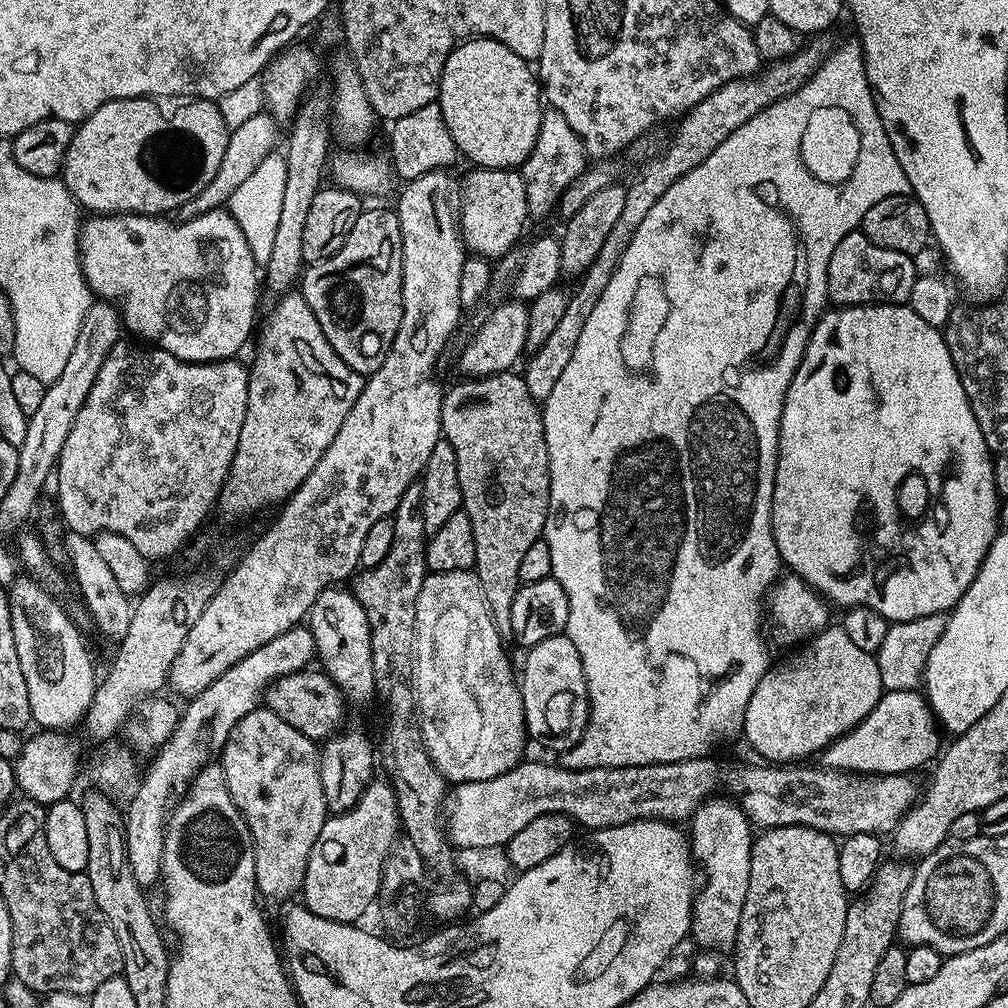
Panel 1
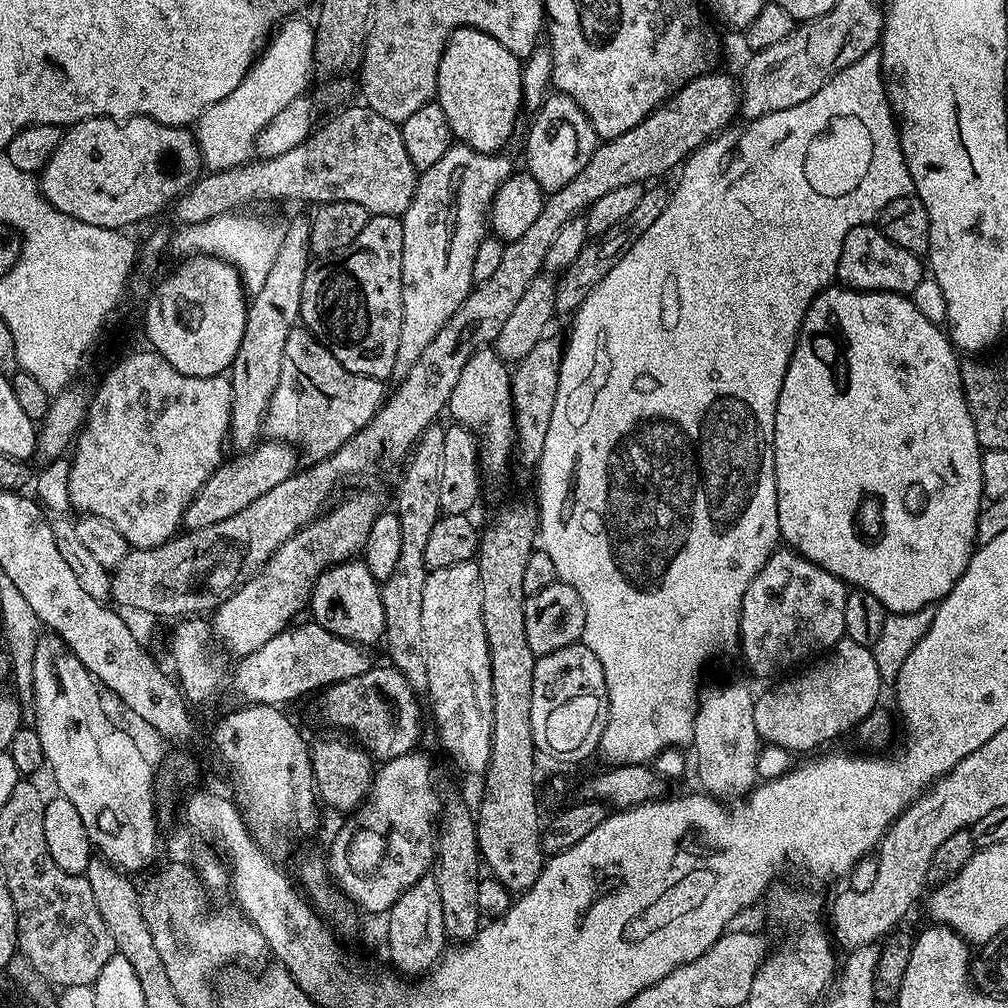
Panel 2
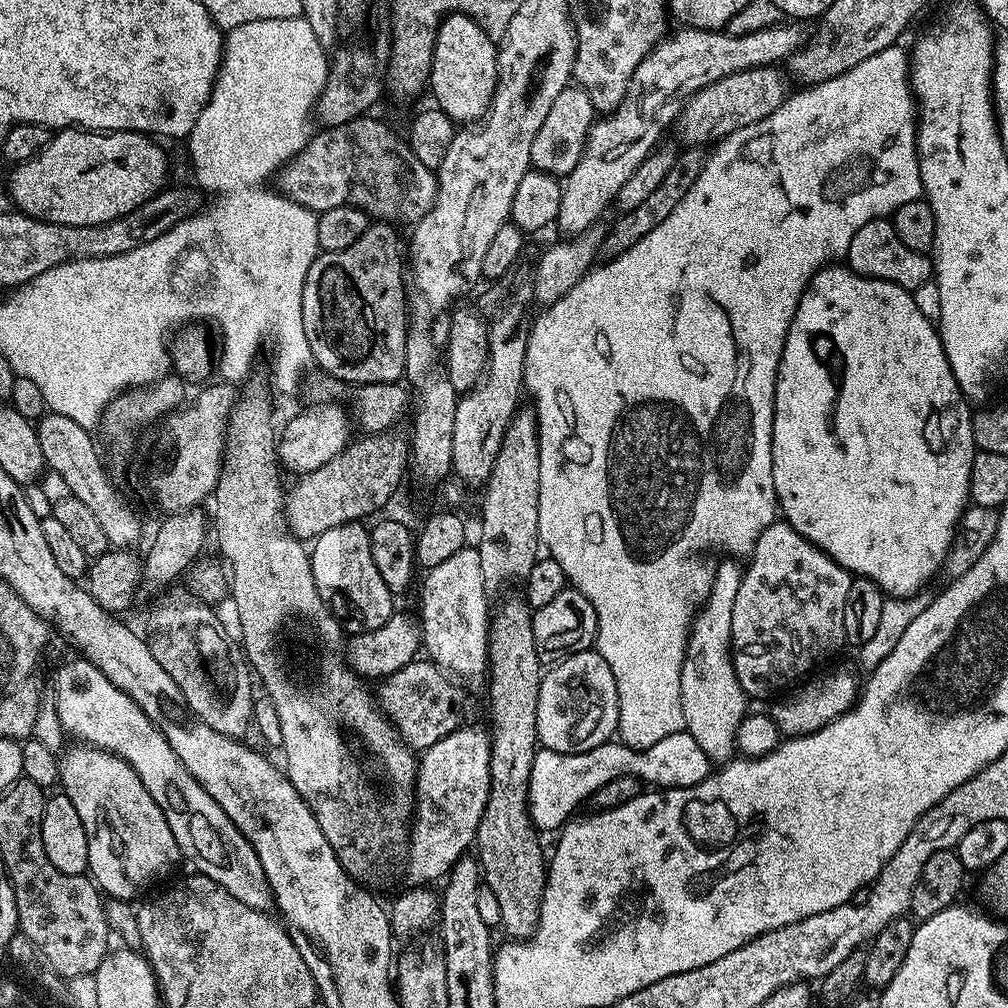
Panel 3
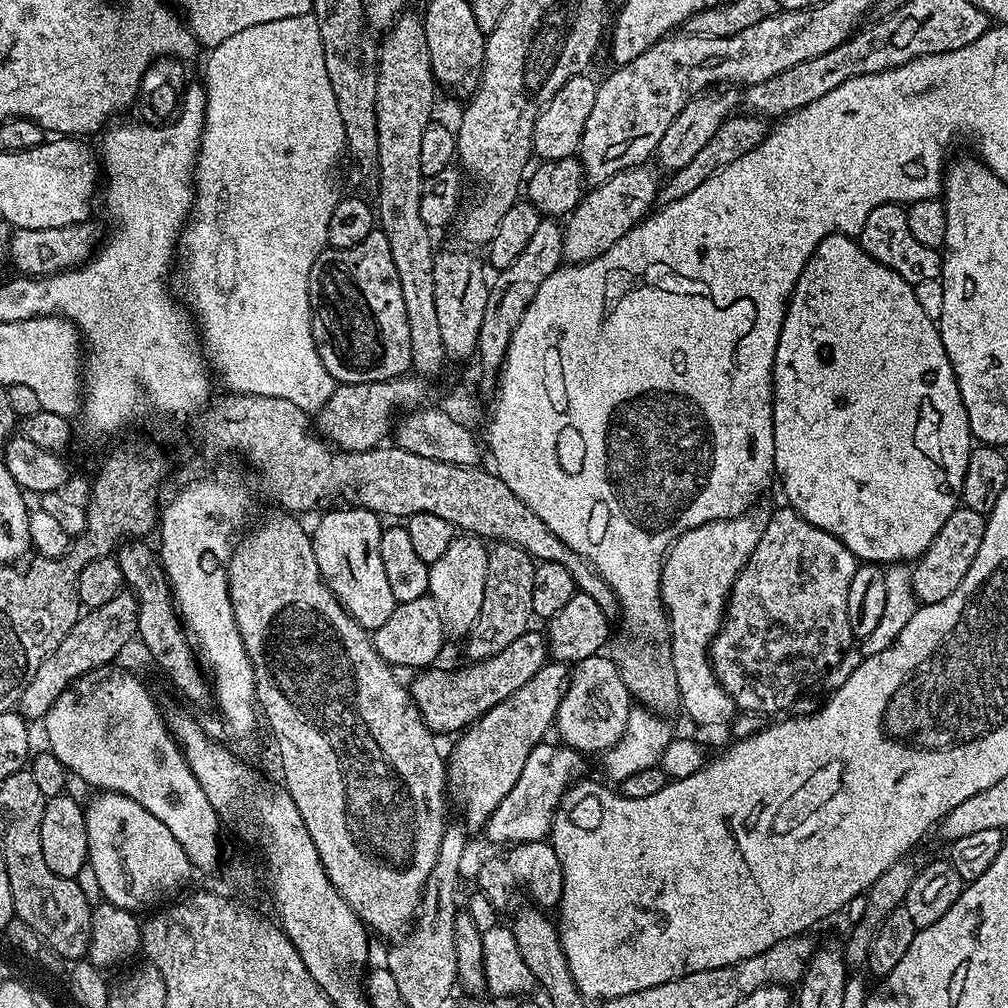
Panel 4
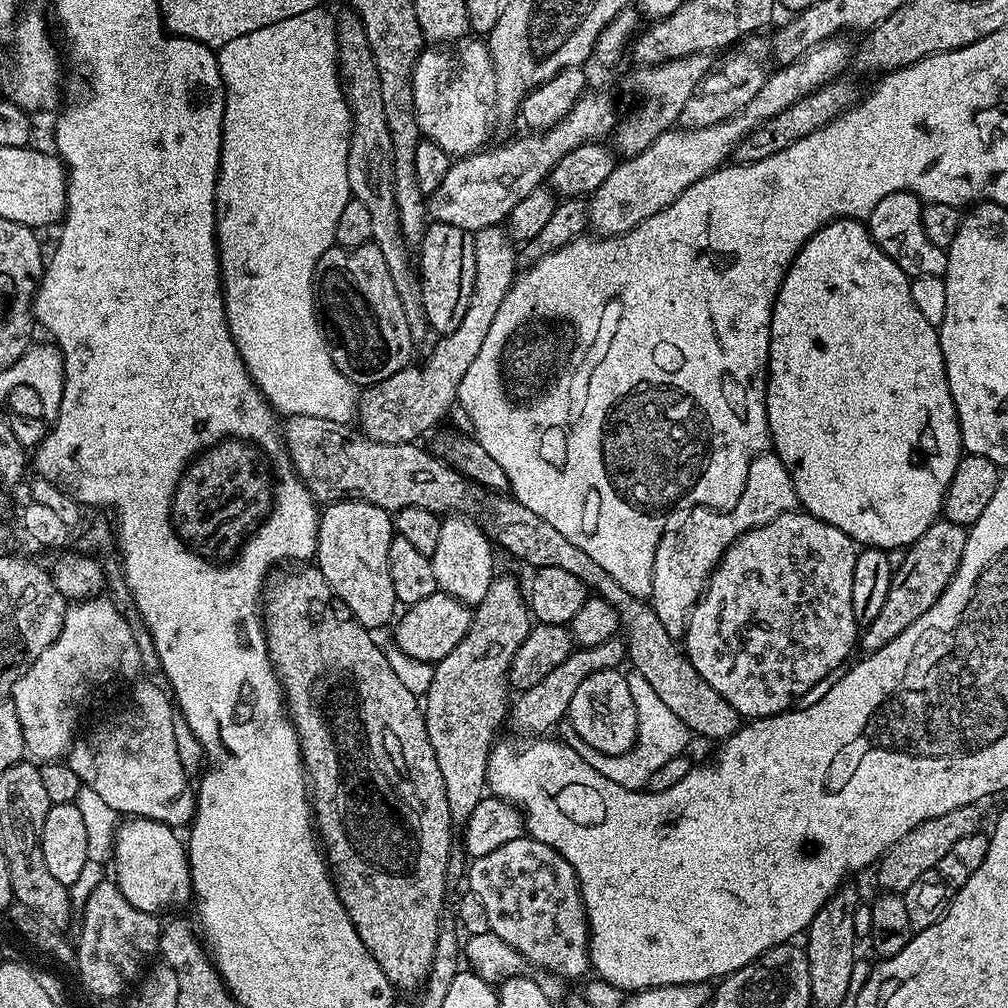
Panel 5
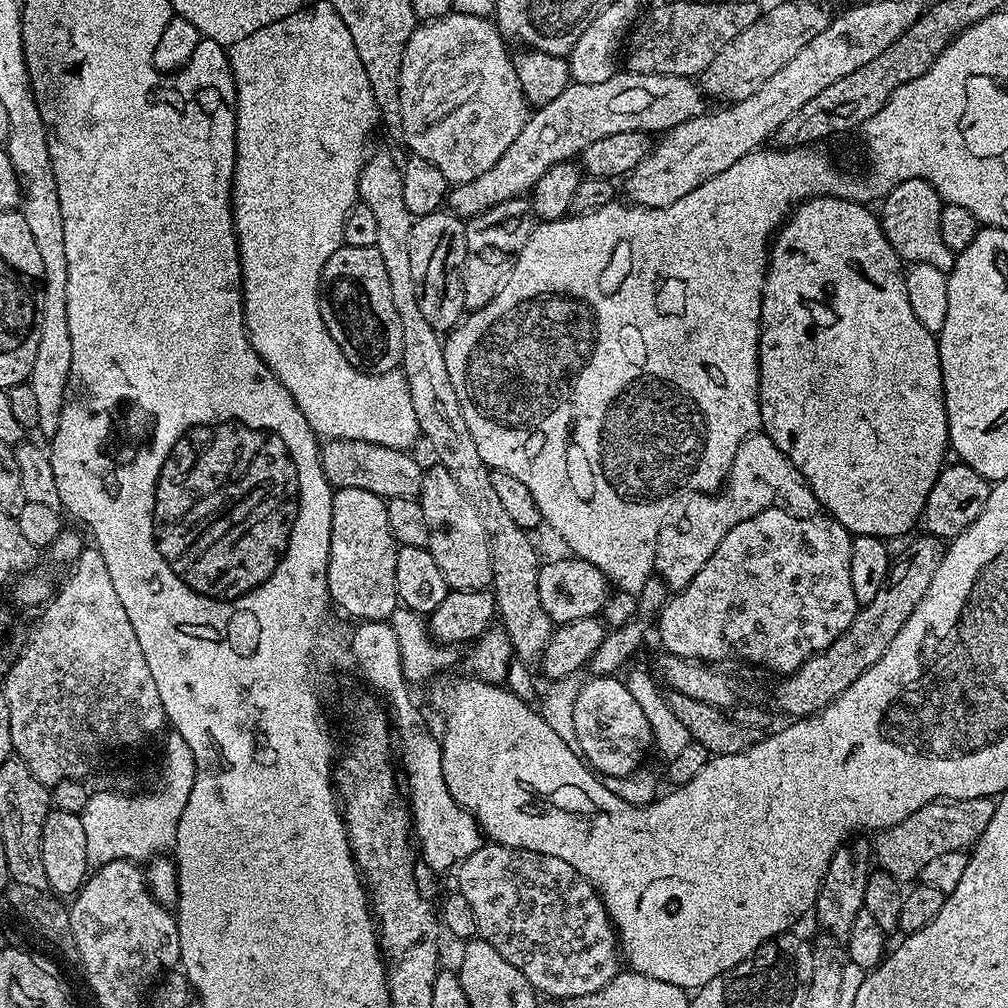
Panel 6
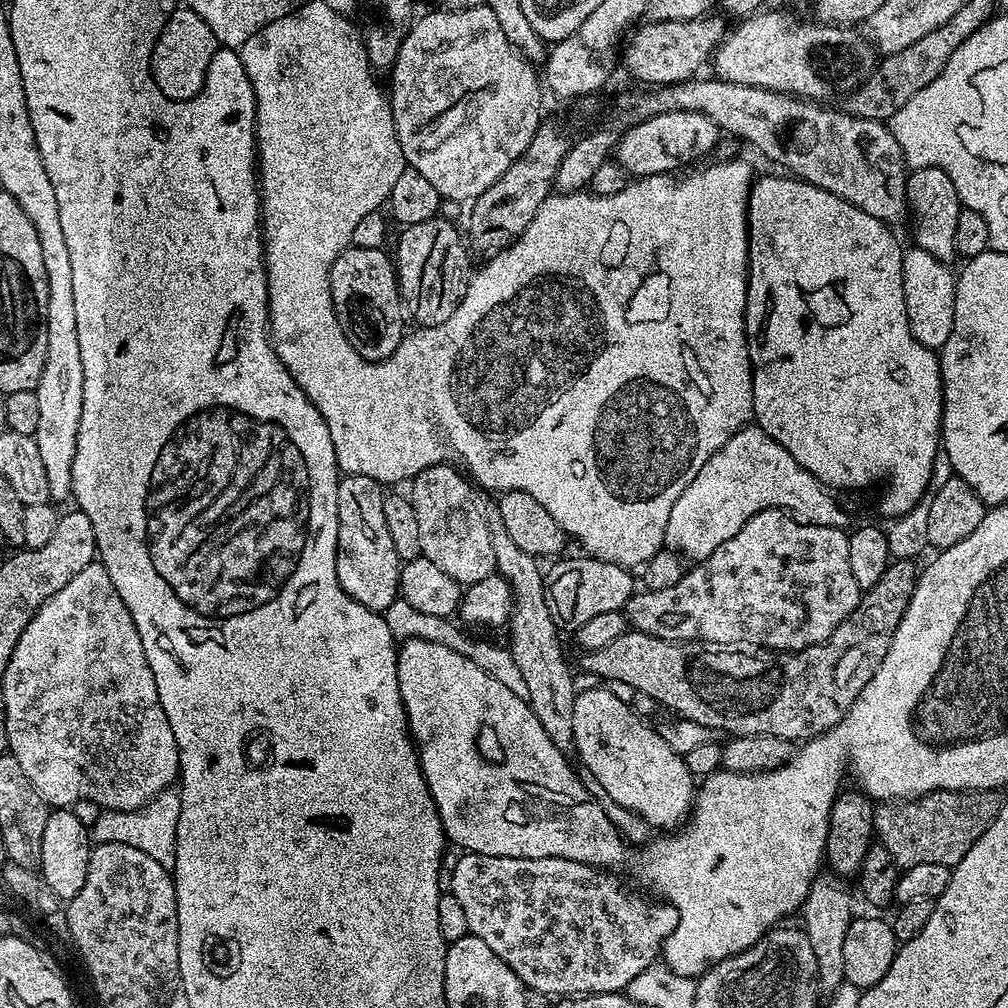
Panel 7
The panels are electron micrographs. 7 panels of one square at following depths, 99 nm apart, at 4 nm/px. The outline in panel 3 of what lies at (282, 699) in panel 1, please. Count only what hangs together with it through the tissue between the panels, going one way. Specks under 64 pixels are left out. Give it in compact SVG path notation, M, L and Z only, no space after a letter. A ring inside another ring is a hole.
M427 658L411 660L402 670L394 670L381 684L378 707L395 728L401 740L413 750L434 746L446 734L461 727L460 711L464 708L464 692L449 673Z

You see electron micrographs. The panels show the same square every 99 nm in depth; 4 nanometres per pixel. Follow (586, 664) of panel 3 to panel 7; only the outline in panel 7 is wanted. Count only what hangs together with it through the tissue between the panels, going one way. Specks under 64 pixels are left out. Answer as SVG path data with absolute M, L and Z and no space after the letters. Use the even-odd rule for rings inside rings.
M599 686L594 689L586 689L584 691L577 691L576 701L574 702L574 738L572 739L574 745L574 752L580 755L580 760L584 763L584 768L593 776L594 779L600 783L600 788L613 800L616 804L621 804L624 808L629 808L632 812L637 812L639 819L643 823L651 825L656 830L675 830L687 821L688 814L692 810L692 802L698 791L697 781L694 779L690 769L686 766L683 755L677 753L671 748L669 742L663 736L660 730L652 729L645 717L639 714L631 703L624 701L622 697L616 692L611 692L611 687Z

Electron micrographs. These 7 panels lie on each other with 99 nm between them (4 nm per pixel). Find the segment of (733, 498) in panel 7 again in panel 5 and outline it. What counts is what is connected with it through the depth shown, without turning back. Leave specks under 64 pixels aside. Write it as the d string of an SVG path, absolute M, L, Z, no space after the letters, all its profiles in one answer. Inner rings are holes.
M765 454L755 456L750 462L742 498L738 498L733 508L690 508L677 524L669 523L660 536L654 554L650 597L654 614L658 614L658 622L662 622L666 634L677 641L683 637L688 626L688 615L704 595L716 563L739 536L778 518L784 512L797 511L797 508L792 475L777 456Z

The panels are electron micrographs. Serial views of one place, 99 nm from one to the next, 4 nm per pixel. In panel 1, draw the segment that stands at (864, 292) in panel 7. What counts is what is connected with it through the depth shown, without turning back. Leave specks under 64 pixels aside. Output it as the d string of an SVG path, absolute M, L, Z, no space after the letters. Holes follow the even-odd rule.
M853 304L825 311L812 328L802 362L784 395L782 418L778 421L772 533L783 567L791 575L803 578L829 605L841 604L844 610L866 606L878 610L889 622L951 612L962 594L970 590L970 582L974 582L998 535L1001 501L994 486L993 459L966 398L966 390L962 390L960 375L941 329L918 318L907 304Z

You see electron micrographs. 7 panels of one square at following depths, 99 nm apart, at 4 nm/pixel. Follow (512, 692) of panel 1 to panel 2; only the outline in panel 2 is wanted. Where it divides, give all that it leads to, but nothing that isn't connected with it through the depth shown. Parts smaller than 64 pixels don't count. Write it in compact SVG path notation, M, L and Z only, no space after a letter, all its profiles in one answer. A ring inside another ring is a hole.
M476 560L458 562L458 566L446 566L446 570L434 570L428 573L426 586L422 586L422 642L426 650L426 674L428 675L427 699L432 699L432 716L436 719L436 732L440 735L440 744L452 755L452 760L468 772L483 773L490 762L492 749L492 723L494 722L494 698L492 697L492 671L490 670L490 650L486 642L486 630L482 622L482 590L480 589L480 565Z

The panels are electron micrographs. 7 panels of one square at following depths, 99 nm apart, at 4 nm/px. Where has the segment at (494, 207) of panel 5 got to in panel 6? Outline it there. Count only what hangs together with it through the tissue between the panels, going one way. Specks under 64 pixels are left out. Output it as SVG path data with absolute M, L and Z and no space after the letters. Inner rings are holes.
M619 70L613 74L612 78L607 78L606 82L593 85L573 82L568 85L566 90L562 90L562 94L558 94L558 98L554 98L554 102L546 102L546 106L535 109L529 115L518 138L514 138L510 150L506 150L506 154L502 158L498 158L498 162L494 162L494 166L490 170L486 170L486 174L478 174L478 178L474 178L470 182L455 185L448 193L447 207L461 218L478 216L502 202L531 193L538 178L542 178L542 174L546 174L546 170L550 170L550 166L575 161L584 153L586 146L598 142L601 138L610 138L610 134L626 134L627 132L666 133L682 122L695 116L705 115L704 103L706 103L706 97L701 92L699 83L687 76L638 74Z

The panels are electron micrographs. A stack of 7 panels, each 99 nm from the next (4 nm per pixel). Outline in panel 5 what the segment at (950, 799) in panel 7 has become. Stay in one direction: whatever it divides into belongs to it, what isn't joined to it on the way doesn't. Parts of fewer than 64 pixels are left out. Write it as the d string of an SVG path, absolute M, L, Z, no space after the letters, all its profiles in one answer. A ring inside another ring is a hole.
M980 804L958 806L958 810L938 814L938 818L930 818L926 822L914 826L914 830L910 830L910 834L898 838L898 842L894 842L894 846L886 849L875 865L874 873L876 872L876 880L881 884L881 889L884 892L903 894L908 891L910 886L914 886L914 882L918 882L918 878L922 878L922 874L939 869L942 857L957 842L970 834L981 831L980 819L984 816L982 809Z

